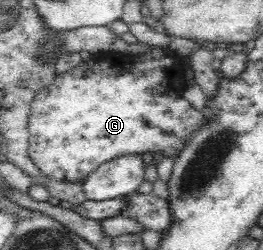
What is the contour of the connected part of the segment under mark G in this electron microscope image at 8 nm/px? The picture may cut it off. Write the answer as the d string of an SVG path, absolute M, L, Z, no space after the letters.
M158 45L137 55L94 53L92 59L82 61L72 70L57 73L56 79L37 92L31 103L28 122L31 161L49 179L82 184L105 162L125 154L143 155L151 151L174 158L189 134L205 122L203 112L192 107L182 95L187 66L184 60L175 57L174 52Z

